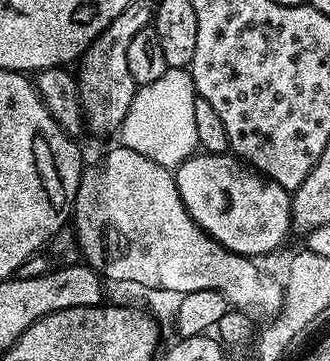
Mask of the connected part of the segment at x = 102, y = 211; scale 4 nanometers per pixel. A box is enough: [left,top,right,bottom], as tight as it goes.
[71,145,285,317]

